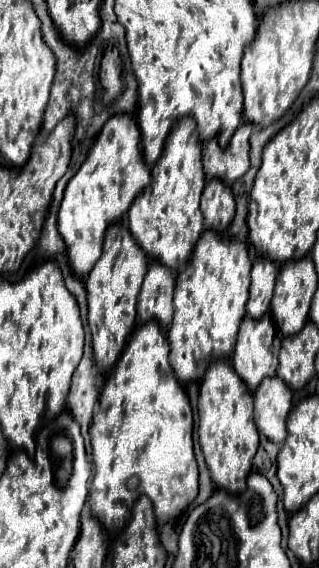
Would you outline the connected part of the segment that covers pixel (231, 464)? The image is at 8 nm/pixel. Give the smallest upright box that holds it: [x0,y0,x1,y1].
[199,360,259,494]

